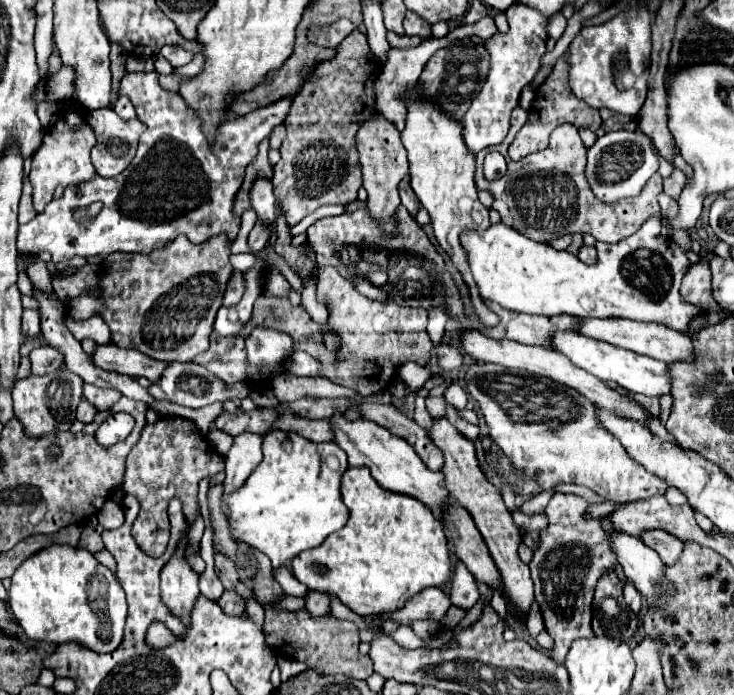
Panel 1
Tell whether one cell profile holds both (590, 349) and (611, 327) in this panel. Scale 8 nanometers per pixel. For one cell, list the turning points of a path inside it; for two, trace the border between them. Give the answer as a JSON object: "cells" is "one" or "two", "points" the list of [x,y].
{"cells":"two","points":[[579,332],[590,338],[619,346],[624,350],[631,350],[636,354],[643,354],[644,356],[650,356],[650,358],[667,362],[669,365]]}

